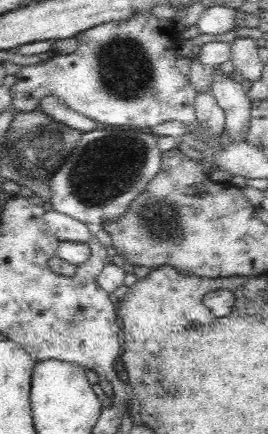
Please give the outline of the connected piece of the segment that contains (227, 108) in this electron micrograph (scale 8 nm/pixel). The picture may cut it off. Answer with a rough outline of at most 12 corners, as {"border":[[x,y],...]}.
{"border":[[215,68],[210,90],[231,140],[245,142],[252,101],[241,83]]}

